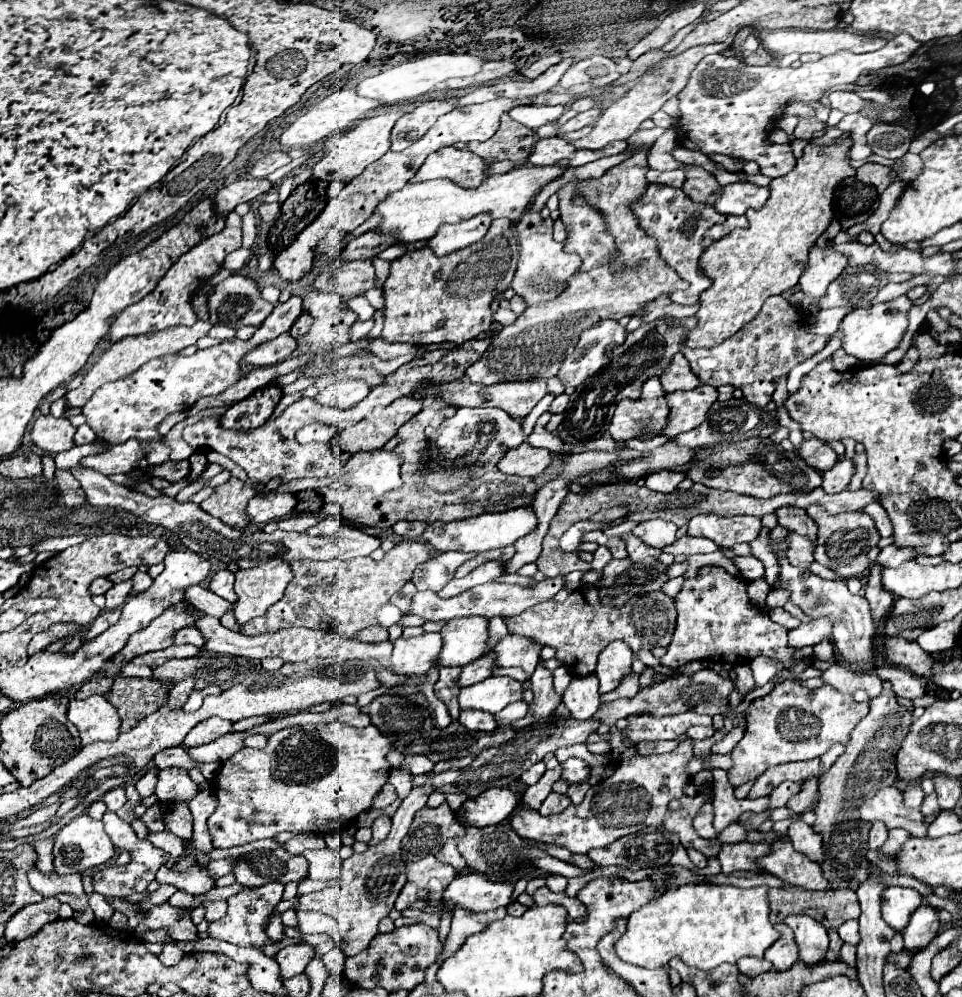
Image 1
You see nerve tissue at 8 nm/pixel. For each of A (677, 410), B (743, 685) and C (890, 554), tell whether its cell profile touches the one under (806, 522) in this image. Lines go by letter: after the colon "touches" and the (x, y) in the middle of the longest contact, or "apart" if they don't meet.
A: apart
B: apart
C: apart

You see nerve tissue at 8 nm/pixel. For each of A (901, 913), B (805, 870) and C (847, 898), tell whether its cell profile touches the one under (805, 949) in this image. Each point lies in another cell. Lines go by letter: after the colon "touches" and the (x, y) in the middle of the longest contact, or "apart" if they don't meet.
A: apart
B: apart
C: touches (808, 916)

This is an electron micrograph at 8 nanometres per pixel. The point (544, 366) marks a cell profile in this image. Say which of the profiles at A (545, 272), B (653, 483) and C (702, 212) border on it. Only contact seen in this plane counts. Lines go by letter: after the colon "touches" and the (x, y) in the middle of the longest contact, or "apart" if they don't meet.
A: touches (556, 295)
B: apart
C: touches (657, 245)

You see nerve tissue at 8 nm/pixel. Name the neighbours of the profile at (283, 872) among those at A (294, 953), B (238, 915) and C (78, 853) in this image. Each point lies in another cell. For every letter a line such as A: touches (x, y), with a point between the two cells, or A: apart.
A: apart
B: touches (265, 884)
C: apart

